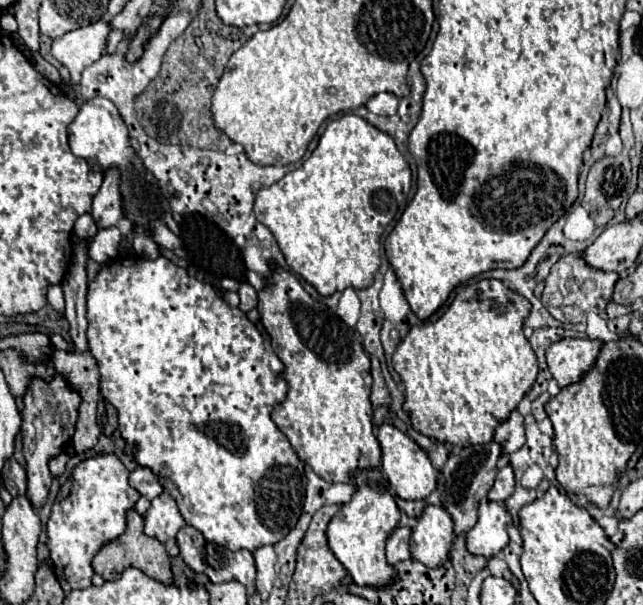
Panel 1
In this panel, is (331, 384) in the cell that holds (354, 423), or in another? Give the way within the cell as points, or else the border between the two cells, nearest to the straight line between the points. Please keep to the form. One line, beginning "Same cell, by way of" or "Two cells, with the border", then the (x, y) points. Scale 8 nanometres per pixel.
Same cell, by way of (348, 421)

